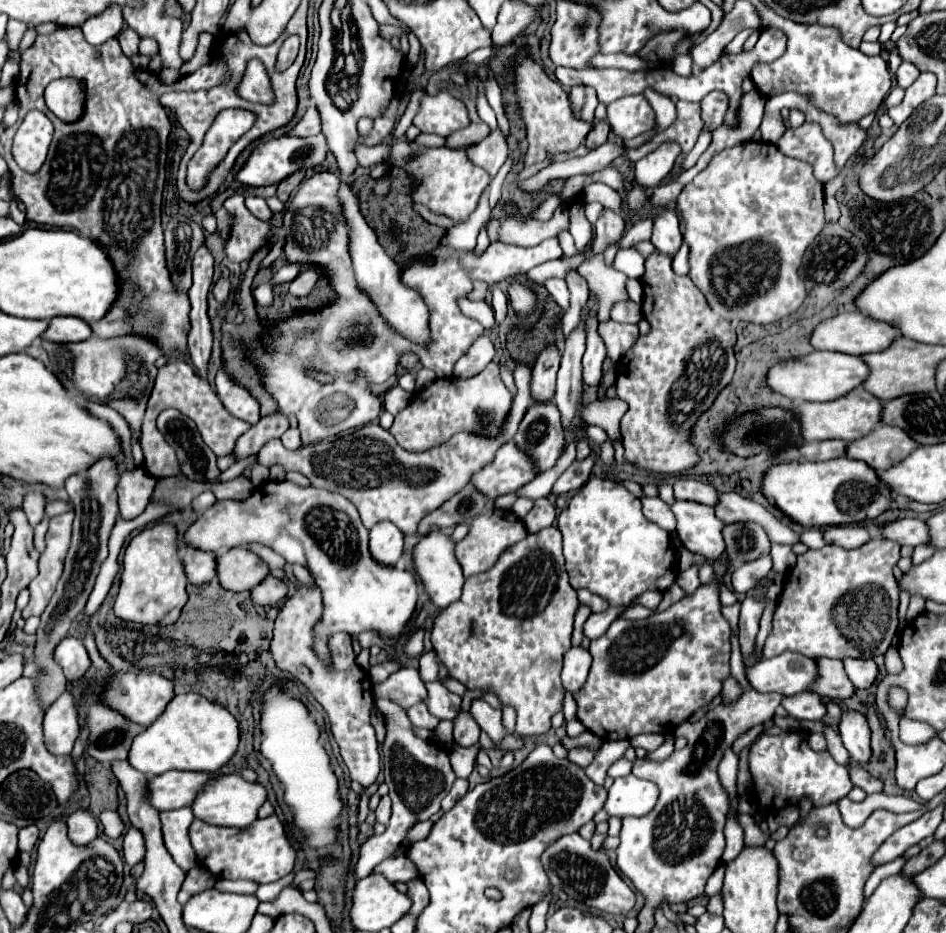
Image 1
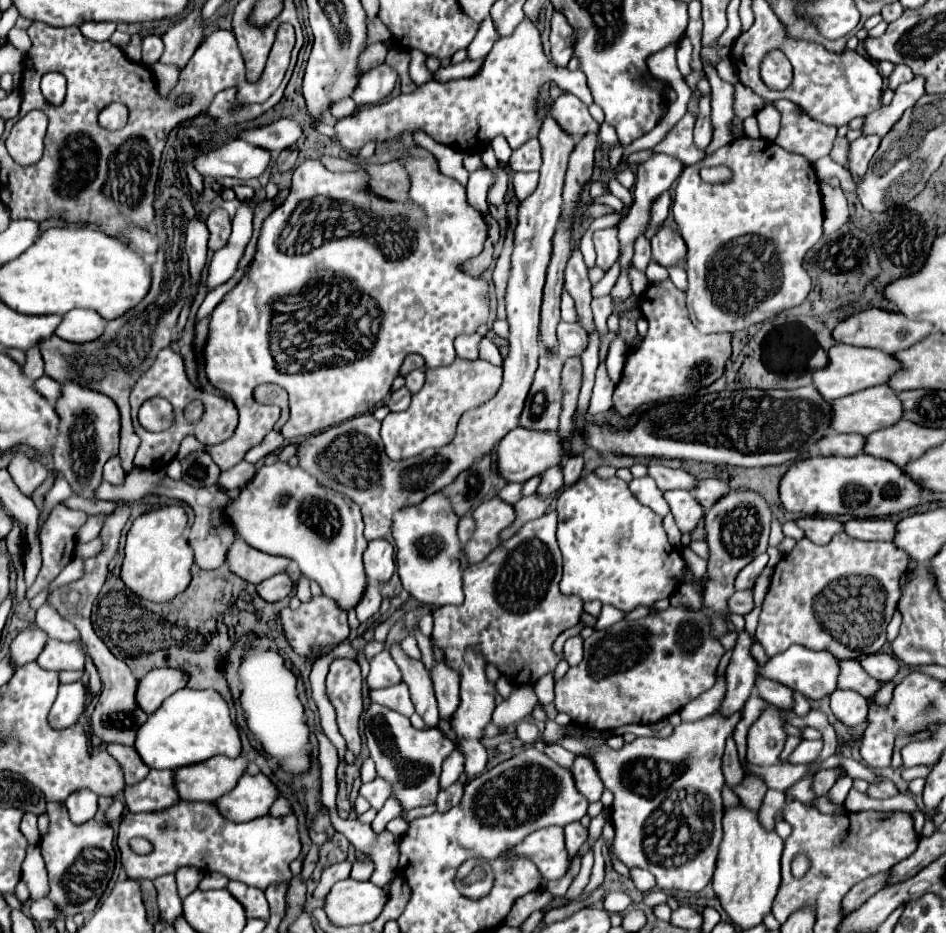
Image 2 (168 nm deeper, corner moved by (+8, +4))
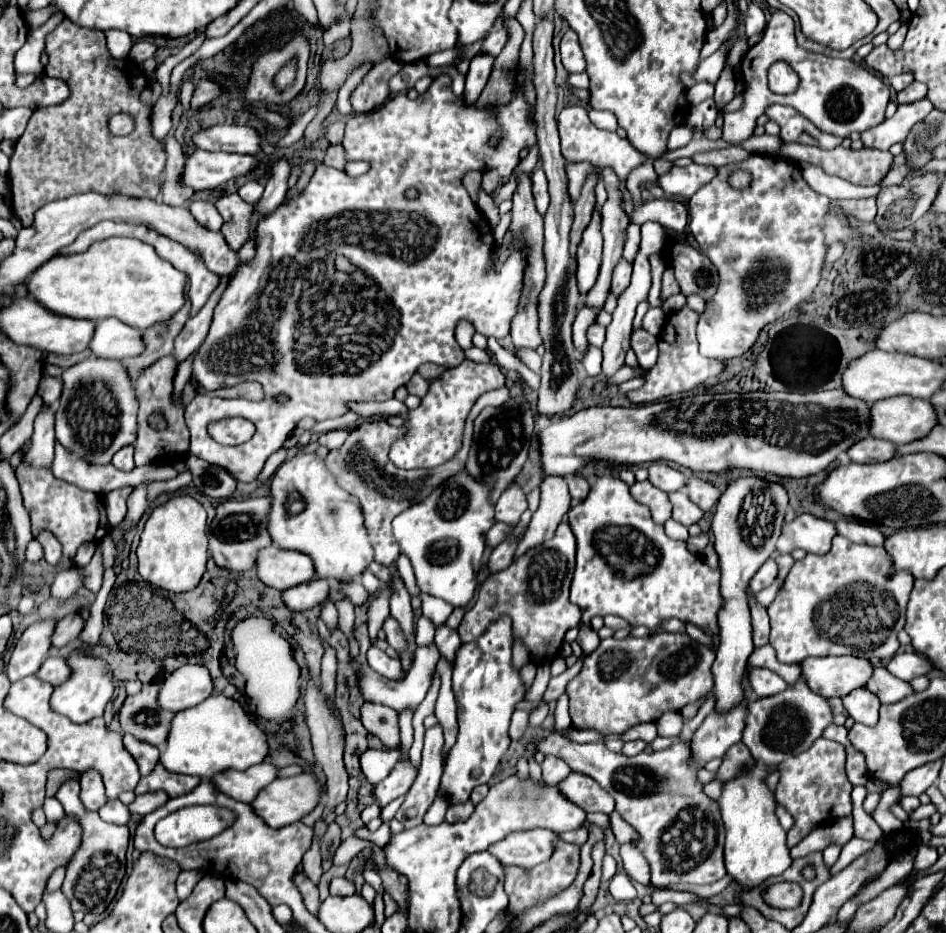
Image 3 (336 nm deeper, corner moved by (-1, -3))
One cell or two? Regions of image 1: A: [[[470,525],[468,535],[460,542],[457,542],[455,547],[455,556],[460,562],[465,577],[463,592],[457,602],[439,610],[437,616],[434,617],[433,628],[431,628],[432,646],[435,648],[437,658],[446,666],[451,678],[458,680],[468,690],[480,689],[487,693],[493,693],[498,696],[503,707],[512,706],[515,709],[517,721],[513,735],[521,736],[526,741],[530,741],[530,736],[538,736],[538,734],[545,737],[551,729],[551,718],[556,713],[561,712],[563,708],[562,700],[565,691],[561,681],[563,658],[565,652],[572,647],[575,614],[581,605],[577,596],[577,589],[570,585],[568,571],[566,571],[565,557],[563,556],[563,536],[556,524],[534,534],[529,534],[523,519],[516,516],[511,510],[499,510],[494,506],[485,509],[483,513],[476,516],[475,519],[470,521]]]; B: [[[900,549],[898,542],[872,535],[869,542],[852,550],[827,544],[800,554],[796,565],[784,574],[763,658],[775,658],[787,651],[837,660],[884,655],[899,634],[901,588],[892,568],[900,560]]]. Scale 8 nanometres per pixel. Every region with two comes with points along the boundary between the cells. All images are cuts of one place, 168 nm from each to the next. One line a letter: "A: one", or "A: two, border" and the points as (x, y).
A: two, border (528, 532), (520, 541), (515, 541), (511, 544), (484, 572), (476, 573), (465, 579)
B: one

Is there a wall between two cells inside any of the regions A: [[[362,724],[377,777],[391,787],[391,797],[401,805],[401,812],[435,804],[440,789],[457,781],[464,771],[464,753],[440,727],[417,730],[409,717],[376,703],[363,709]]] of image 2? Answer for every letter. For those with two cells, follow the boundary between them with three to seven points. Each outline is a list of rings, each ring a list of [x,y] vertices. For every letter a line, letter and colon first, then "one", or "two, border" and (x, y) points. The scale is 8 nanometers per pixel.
A: two, border (457, 748), (441, 763), (441, 772), (439, 774), (439, 786), (441, 788)

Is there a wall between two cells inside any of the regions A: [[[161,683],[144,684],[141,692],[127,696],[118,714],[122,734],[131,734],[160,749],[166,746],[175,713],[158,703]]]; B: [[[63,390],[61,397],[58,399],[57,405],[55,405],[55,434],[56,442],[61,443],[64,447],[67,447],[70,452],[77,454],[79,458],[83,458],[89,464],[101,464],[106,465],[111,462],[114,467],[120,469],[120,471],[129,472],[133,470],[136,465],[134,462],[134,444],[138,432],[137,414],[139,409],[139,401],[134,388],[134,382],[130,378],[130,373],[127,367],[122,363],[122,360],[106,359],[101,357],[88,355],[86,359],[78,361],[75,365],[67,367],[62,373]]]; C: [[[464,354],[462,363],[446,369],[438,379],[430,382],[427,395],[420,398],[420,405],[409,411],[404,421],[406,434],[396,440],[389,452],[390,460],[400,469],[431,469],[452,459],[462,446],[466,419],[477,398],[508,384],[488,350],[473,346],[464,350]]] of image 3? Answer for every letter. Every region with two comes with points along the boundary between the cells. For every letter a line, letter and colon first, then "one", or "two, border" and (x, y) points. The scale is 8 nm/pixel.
A: one
B: two, border (133, 444), (127, 444), (120, 448), (110, 461)
C: two, border (465, 360), (469, 359), (478, 362), (493, 360)

